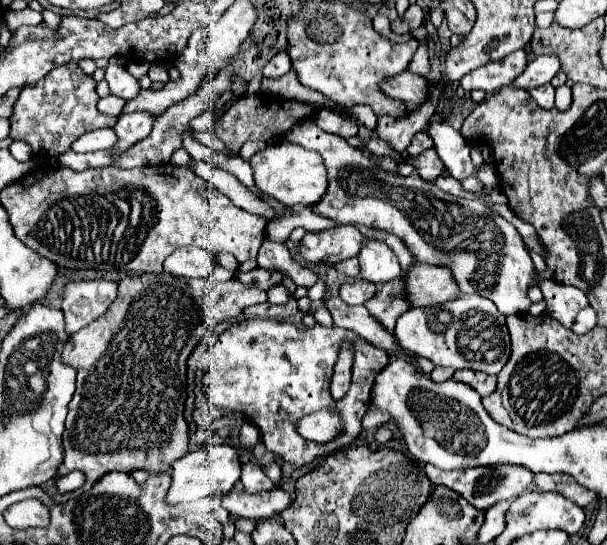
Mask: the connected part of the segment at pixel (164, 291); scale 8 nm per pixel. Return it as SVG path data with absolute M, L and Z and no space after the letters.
M142 273L142 275L134 275L134 277L126 277L120 281L120 289L118 289L118 297L116 301L112 303L112 307L108 309L106 315L102 315L100 319L96 319L94 323L86 325L84 329L80 329L78 333L74 333L70 337L70 341L64 345L64 351L62 351L62 361L70 367L74 367L78 371L78 377L76 377L76 393L72 397L72 401L68 403L68 417L66 417L66 429L64 429L64 449L66 449L66 457L62 461L62 465L58 467L58 475L66 475L74 469L82 471L86 475L86 483L72 491L72 493L58 493L56 487L52 485L54 481L50 483L44 483L40 487L44 487L44 491L56 501L56 503L66 503L68 499L76 499L82 491L88 491L104 473L110 473L110 471L132 471L132 469L146 469L148 473L158 473L158 471L168 471L170 469L170 463L176 459L176 457L182 457L188 453L188 425L186 425L186 419L184 419L184 401L186 401L186 361L190 357L190 353L194 351L194 347L198 345L198 341L210 333L218 323L222 321L230 321L230 319L236 319L244 307L250 307L250 305L258 305L258 303L264 303L266 301L266 293L256 289L256 287L244 287L242 283L230 279L226 283L216 283L212 279L182 279L182 277L174 277L170 273Z

